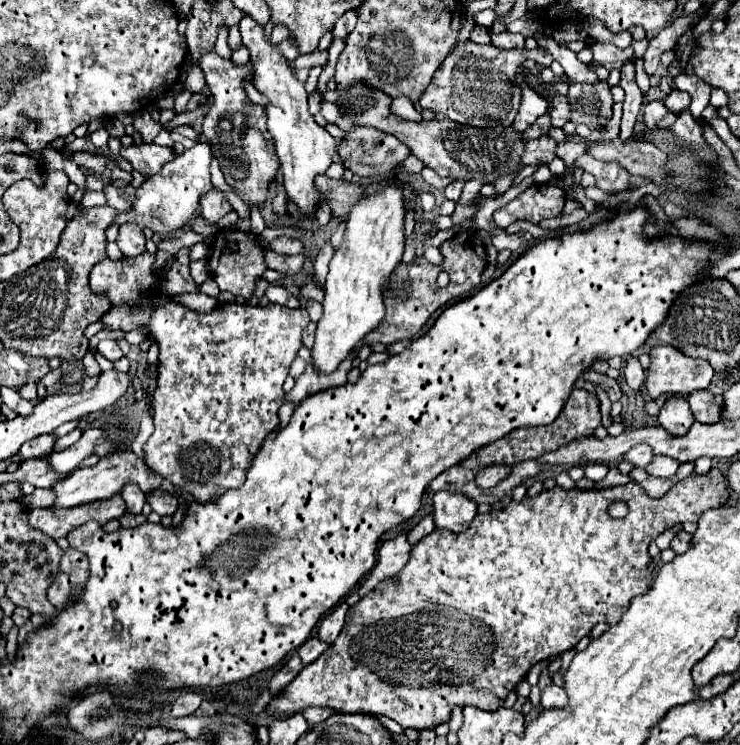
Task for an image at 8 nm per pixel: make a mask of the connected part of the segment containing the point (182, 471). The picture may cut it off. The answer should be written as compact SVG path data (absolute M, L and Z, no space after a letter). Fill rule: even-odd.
M168 299L162 307L154 309L152 319L148 323L148 331L154 335L158 347L160 347L160 361L158 361L158 387L154 391L154 433L144 445L146 451L146 465L156 471L160 477L168 479L174 487L180 487L182 491L190 493L196 503L208 503L216 497L220 497L228 489L238 489L246 481L246 471L252 465L254 455L262 447L262 441L268 433L272 433L280 419L278 419L278 409L282 405L284 397L284 379L288 377L290 363L298 357L298 351L302 347L302 331L310 323L308 311L304 307L298 309L288 309L280 305L268 305L268 307L254 307L254 305L238 305L238 303L222 303L218 305L212 313L198 313L192 311L172 299Z

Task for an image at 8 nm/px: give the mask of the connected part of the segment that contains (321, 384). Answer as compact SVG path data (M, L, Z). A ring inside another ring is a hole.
M354 349L354 355L350 355L334 373L324 375L324 373L314 373L314 369L306 367L306 371L296 379L296 385L290 393L286 393L286 401L294 403L294 407L298 407L306 397L316 395L320 391L332 389L332 387L340 387L346 383L346 375L348 375L348 367L352 363L352 359L356 357L358 349Z

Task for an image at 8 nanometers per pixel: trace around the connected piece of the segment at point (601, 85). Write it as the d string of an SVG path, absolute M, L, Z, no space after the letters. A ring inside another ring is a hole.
M608 81L570 83L566 97L572 107L570 121L574 125L588 125L592 129L608 125L614 103Z

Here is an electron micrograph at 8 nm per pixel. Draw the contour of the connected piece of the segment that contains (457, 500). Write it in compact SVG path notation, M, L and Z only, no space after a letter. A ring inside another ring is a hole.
M438 491L434 495L434 523L436 529L462 533L476 517L476 503L460 493Z

